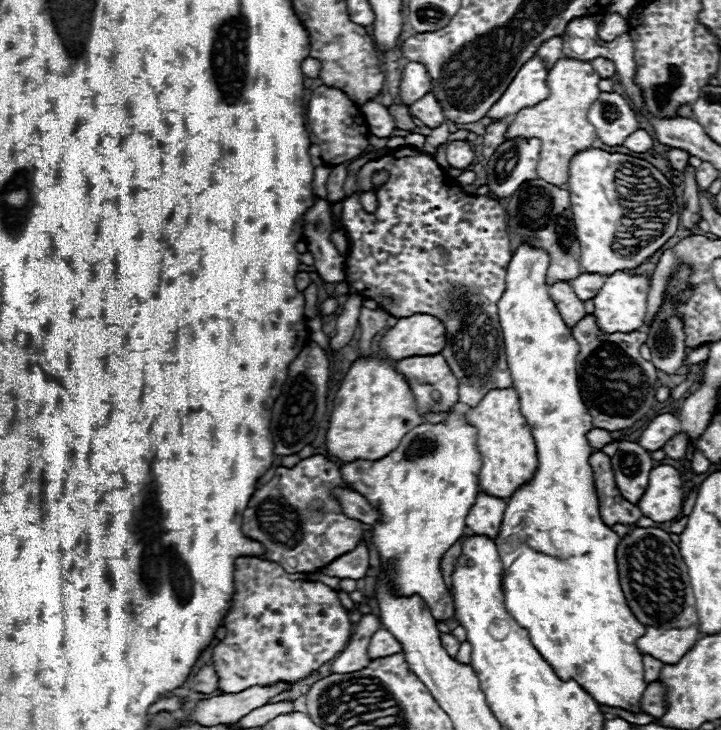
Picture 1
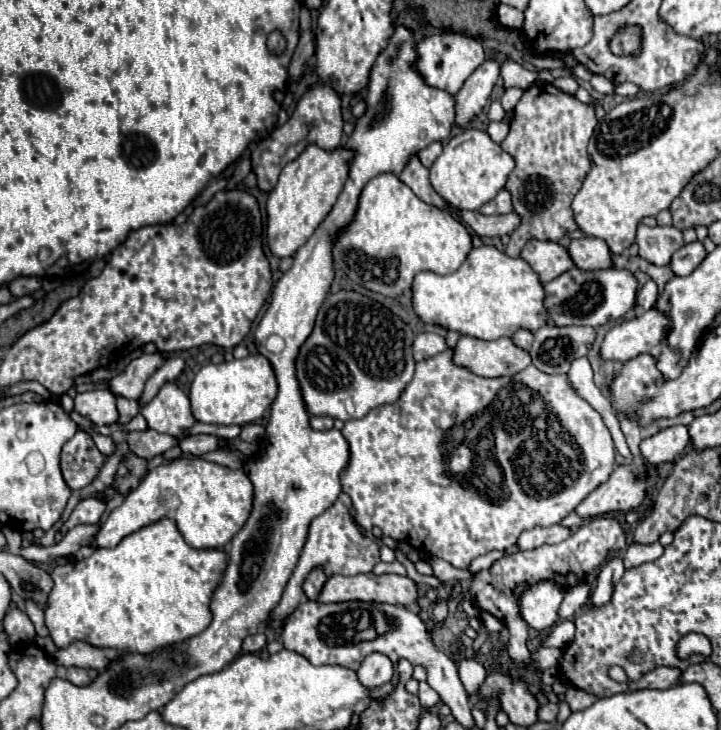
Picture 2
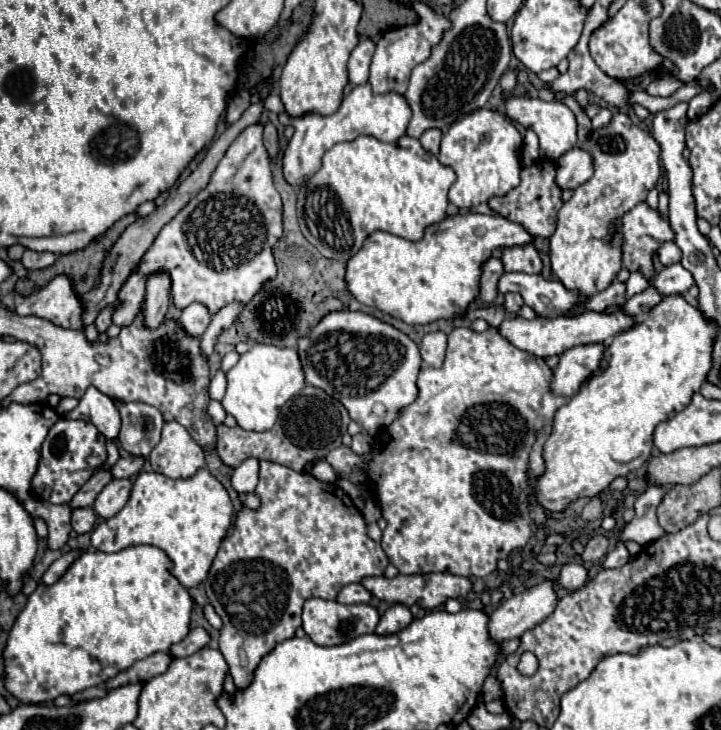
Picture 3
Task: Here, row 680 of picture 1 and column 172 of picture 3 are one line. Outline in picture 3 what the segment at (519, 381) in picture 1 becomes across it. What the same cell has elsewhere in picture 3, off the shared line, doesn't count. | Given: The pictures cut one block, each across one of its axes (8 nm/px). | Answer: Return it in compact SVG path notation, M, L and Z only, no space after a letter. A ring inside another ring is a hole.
M130 546L124 548L120 552L114 554L106 554L106 552L98 552L98 550L88 550L84 552L68 570L66 574L56 582L56 584L38 584L38 588L28 596L28 604L26 608L20 612L20 616L16 618L8 640L6 640L6 648L4 648L4 670L6 670L6 678L4 678L4 686L6 690L18 698L24 704L44 704L44 702L52 702L54 698L62 696L62 694L78 694L86 688L92 686L102 686L106 680L114 678L116 674L128 670L136 660L148 658L156 652L166 652L170 650L170 646L178 644L182 638L186 638L186 634L190 632L190 614L192 614L192 598L188 594L188 590L170 574L170 566L172 562L168 560L168 556L156 548L156 546Z

